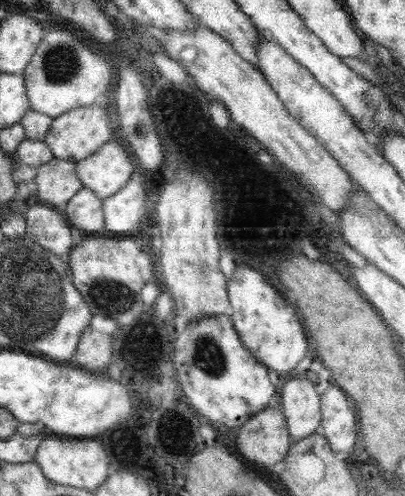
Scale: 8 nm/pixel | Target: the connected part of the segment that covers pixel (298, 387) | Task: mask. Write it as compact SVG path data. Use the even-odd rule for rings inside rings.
M309 376L309 380L305 380L305 378L287 380L281 386L281 393L276 401L281 404L281 412L285 417L285 428L292 442L318 431L320 426L320 402L319 395L315 391L315 380L311 376Z

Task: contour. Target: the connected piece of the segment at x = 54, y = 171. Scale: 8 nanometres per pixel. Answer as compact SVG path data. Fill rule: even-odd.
M55 158L35 170L37 177L34 188L38 191L39 202L65 213L67 203L84 188L78 176L78 164L71 160Z

